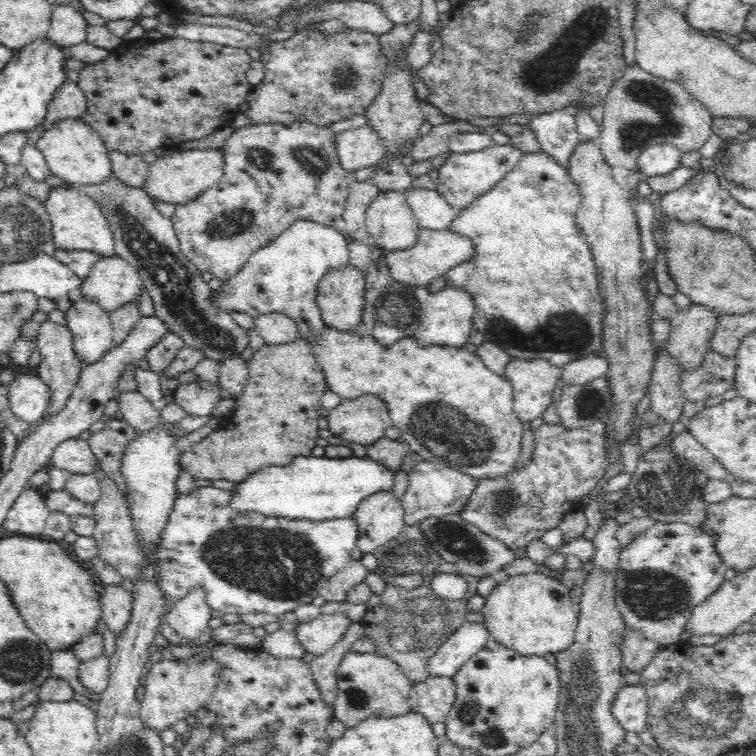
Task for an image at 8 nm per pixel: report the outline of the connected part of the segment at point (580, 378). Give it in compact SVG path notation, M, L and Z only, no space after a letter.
M603 352L574 360L562 366L561 379L568 386L583 385L592 380L602 378L609 372L609 363Z

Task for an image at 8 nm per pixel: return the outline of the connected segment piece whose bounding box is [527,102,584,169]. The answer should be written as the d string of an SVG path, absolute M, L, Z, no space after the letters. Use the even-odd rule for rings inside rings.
M572 102L570 106L554 112L533 115L527 124L535 133L541 150L554 157L562 167L569 167L574 148L584 140L577 132L575 114L582 110L582 102Z

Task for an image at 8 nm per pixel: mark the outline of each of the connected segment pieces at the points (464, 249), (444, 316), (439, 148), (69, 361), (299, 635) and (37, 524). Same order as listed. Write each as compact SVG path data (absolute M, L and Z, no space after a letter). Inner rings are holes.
M420 228L416 244L402 250L394 250L386 253L386 263L390 274L397 285L416 285L426 287L439 276L466 260L472 260L474 256L474 243L464 235L454 233L450 229L434 230Z
M446 286L439 292L429 294L418 333L413 338L420 347L440 345L463 348L468 344L470 333L474 330L472 324L474 312L476 312L476 303L470 298L470 293L460 288Z
M451 121L440 125L435 125L429 134L422 136L412 142L412 147L408 153L415 162L420 162L449 150L451 137L458 133L465 133L470 129L467 121Z
M49 320L44 322L37 334L37 346L41 355L38 376L50 390L50 404L48 404L48 410L44 412L44 416L38 422L32 423L34 428L40 422L44 422L46 418L57 416L65 408L66 402L73 394L74 387L78 384L80 374L84 368L84 365L80 363L80 359L76 357L74 337L72 337L72 333L70 333L70 329L66 325L60 325Z
M342 613L320 614L307 623L298 622L295 628L297 641L305 652L321 655L342 640L350 621Z
M28 485L9 508L2 526L21 536L38 537L45 529L49 514L44 493L36 485Z

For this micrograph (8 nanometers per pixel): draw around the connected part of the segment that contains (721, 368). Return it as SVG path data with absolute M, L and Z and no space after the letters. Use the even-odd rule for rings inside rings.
M709 349L700 367L681 372L684 399L702 404L708 398L730 396L736 382L736 366L737 358L724 357Z

